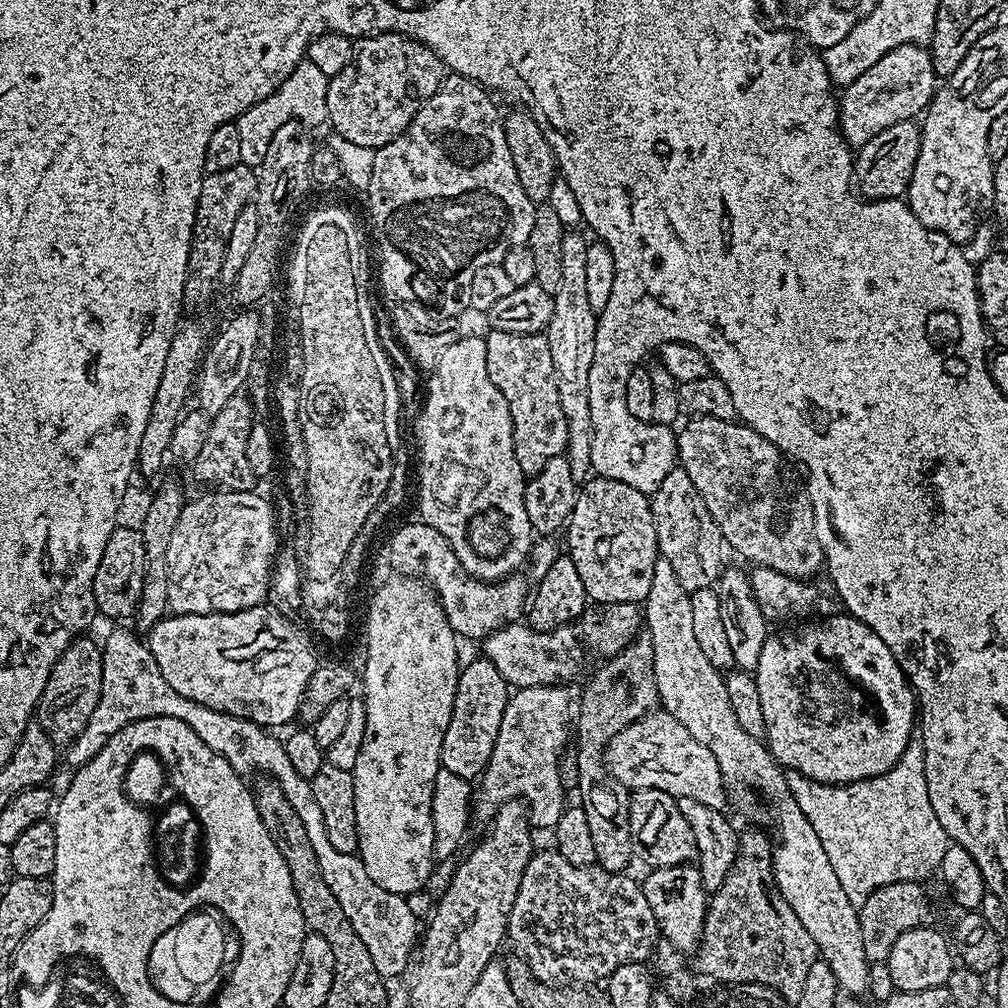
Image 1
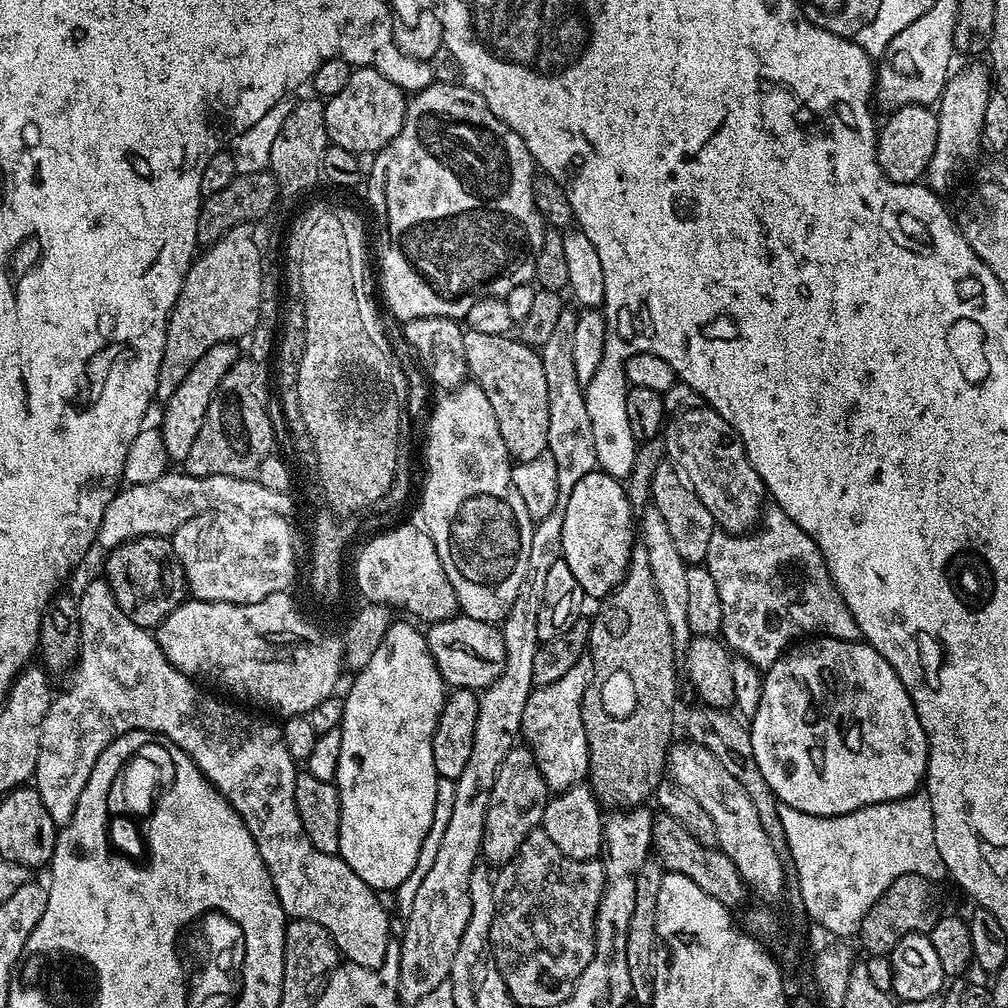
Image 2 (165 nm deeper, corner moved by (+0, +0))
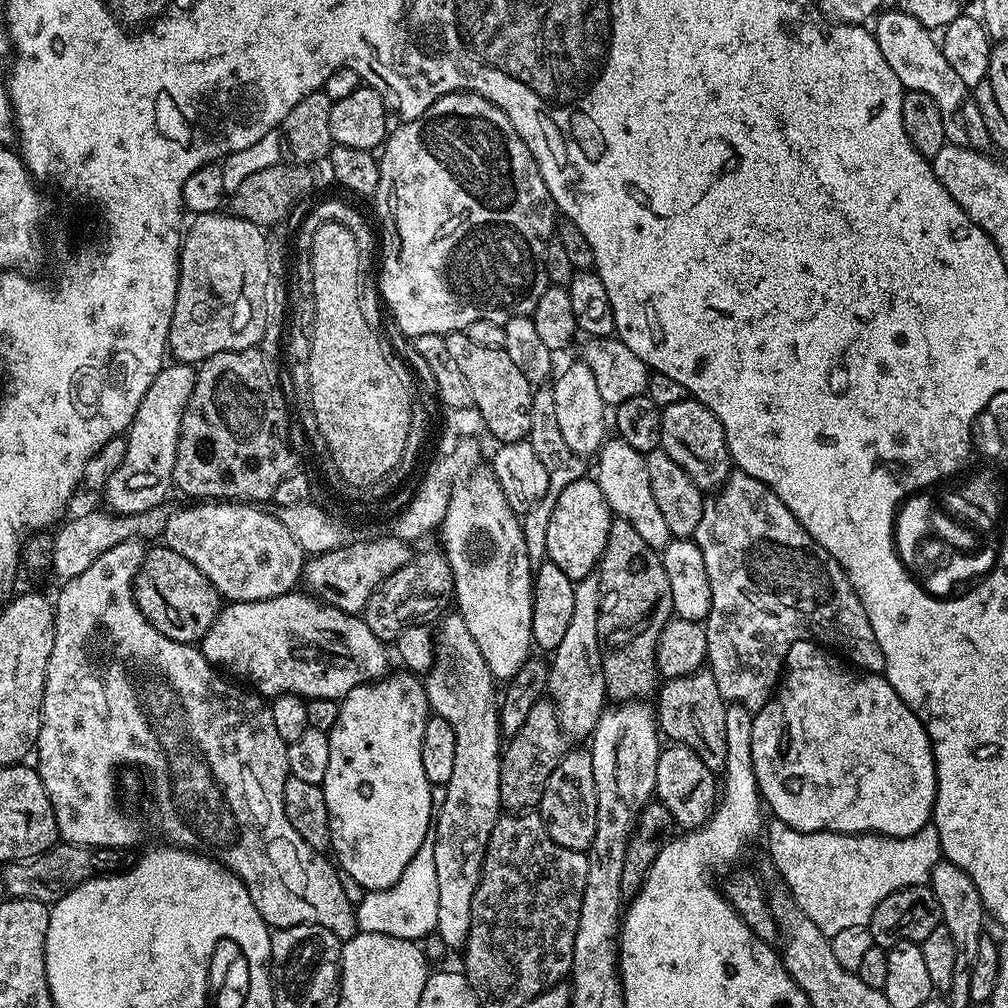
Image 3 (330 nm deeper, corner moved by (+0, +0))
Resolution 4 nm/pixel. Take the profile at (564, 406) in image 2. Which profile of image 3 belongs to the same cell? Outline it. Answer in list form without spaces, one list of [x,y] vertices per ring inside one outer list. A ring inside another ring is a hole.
[[[540,386],[532,393],[532,405],[530,406],[530,434],[528,443],[534,446],[534,454],[542,458],[542,466],[546,466],[548,475],[548,489],[546,494],[529,512],[523,513],[522,523],[524,537],[526,538],[526,550],[528,557],[533,562],[540,562],[548,555],[546,550],[546,526],[550,526],[550,514],[554,510],[554,502],[558,502],[558,494],[570,486],[570,482],[581,479],[585,475],[581,457],[570,451],[566,446],[566,438],[562,438],[562,430],[558,430],[558,409],[554,406],[554,394],[551,387]]]

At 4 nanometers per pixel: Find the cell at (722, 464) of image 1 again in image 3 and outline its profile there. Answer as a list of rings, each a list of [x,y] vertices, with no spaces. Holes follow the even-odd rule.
[[[685,398],[682,402],[674,402],[674,406],[666,406],[660,413],[662,418],[662,434],[660,435],[660,448],[690,478],[701,490],[718,490],[726,482],[728,475],[734,470],[732,455],[726,446],[726,434],[722,422],[706,406],[697,400]]]

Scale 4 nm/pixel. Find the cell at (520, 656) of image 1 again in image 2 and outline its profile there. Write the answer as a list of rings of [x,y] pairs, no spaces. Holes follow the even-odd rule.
[[[457,614],[431,625],[426,635],[430,654],[449,689],[483,690],[489,688],[502,674],[506,662],[506,646],[504,633],[497,625]]]

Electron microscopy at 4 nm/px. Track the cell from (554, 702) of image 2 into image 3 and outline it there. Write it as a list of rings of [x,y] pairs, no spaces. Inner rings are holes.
[[[593,574],[575,581],[574,615],[570,618],[570,626],[558,642],[554,650],[556,657],[551,657],[548,673],[547,691],[550,699],[556,705],[560,716],[560,727],[569,737],[591,737],[592,731],[601,713],[606,707],[606,689],[604,686],[604,671],[600,657],[598,642],[598,614],[600,613],[600,578]]]

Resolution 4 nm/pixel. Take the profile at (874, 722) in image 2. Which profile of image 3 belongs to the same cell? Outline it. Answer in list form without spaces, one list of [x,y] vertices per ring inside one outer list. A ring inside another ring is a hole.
[[[799,640],[790,646],[778,687],[752,717],[752,757],[756,784],[760,787],[760,795],[767,811],[769,808],[775,819],[786,822],[786,826],[794,826],[794,830],[799,832],[874,832],[878,836],[909,836],[922,830],[932,819],[932,807],[936,805],[936,763],[932,757],[932,741],[922,722],[912,713],[910,706],[906,706],[902,698],[898,698],[894,686],[890,686],[883,674],[853,670],[817,641]]]

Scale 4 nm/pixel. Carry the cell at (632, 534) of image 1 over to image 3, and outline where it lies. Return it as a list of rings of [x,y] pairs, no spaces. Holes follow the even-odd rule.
[[[581,478],[570,482],[570,486],[558,494],[558,502],[554,502],[554,510],[550,514],[550,526],[546,526],[547,559],[573,582],[593,575],[606,550],[613,519],[612,507],[606,502],[606,494],[602,494],[595,479]]]

